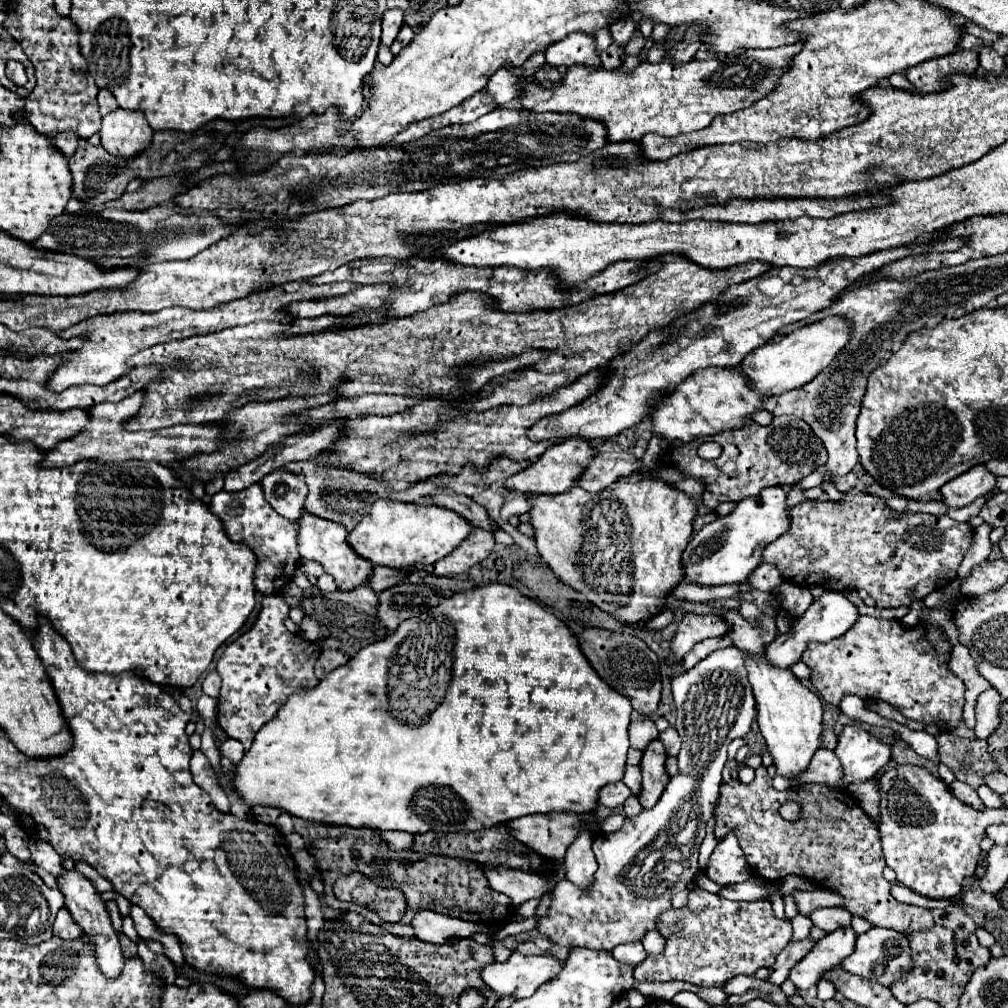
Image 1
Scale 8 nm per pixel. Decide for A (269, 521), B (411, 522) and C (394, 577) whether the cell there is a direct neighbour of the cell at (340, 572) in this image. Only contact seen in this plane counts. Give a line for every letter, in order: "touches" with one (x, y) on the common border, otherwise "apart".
A: touches (296, 541)
B: touches (355, 552)
C: touches (370, 575)

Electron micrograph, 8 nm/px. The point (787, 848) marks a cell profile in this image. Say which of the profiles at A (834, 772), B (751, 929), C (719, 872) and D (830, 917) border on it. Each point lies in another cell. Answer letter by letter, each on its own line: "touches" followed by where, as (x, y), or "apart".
A: touches (823, 785)
B: apart
C: touches (740, 848)
D: touches (849, 910)

